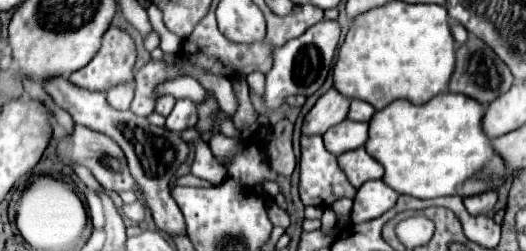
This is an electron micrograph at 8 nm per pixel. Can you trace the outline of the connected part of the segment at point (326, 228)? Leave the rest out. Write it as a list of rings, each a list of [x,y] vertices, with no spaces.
[[[324,208],[321,217],[321,230],[325,233],[329,233],[336,223],[337,217],[333,210],[331,208]]]

